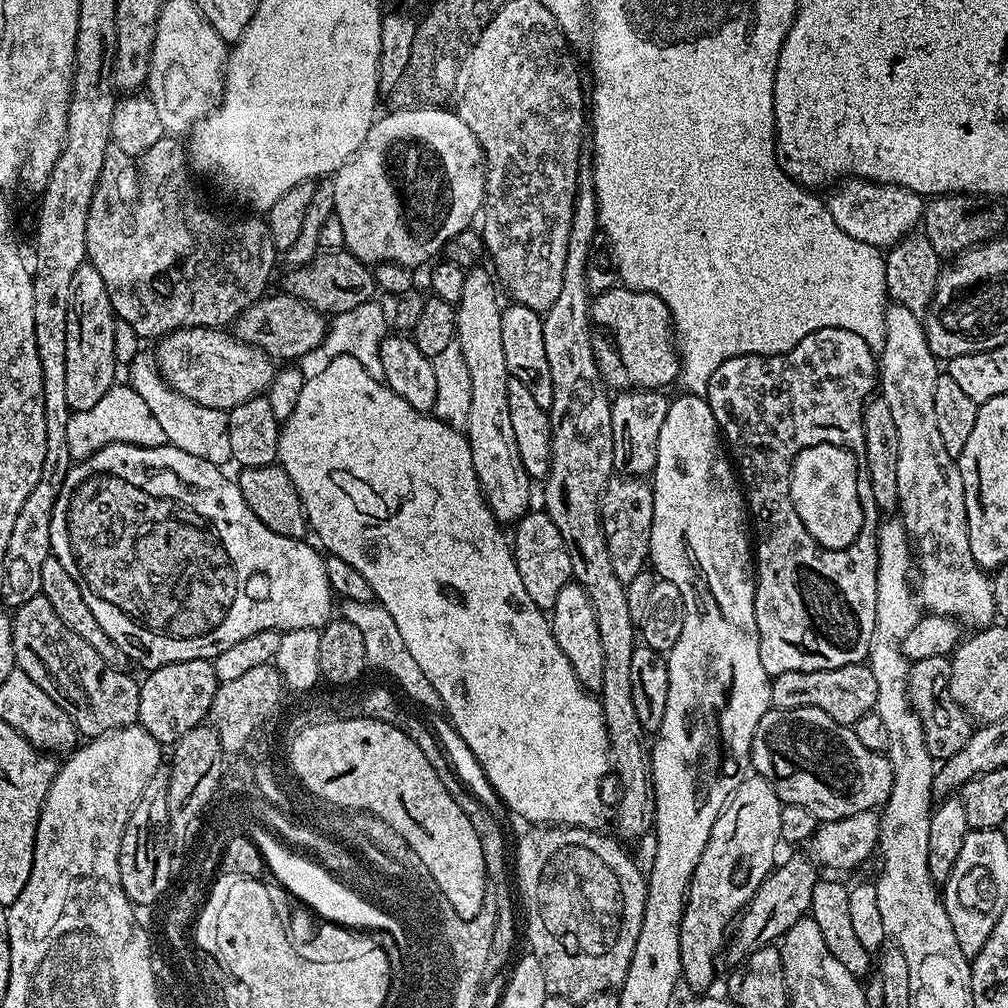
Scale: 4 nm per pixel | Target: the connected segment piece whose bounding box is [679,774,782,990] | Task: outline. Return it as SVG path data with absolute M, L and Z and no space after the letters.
M755 774L749 775L747 778L741 779L740 785L732 792L732 797L729 798L724 809L718 814L718 818L714 822L714 826L710 830L710 838L706 842L706 846L702 850L702 858L698 858L698 866L694 870L692 880L688 883L688 895L684 902L684 913L680 919L680 970L682 973L683 983L689 984L692 988L700 988L696 990L708 990L712 984L712 979L716 976L716 959L721 959L722 953L725 951L726 941L730 936L730 929L733 927L734 921L739 913L743 912L748 907L748 903L754 898L754 894L758 890L758 886L768 877L768 873L772 871L776 860L776 847L781 847L782 841L780 838L780 810L782 802L778 798L778 794L773 790L772 784L766 782L760 776Z

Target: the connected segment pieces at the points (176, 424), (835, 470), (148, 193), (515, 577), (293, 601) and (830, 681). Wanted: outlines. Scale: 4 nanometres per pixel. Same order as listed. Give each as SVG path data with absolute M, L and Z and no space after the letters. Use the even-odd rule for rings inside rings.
M137 351L129 359L128 384L141 395L142 400L150 409L150 414L161 426L165 441L177 451L197 455L212 465L223 467L232 460L230 441L228 437L229 422L225 409L199 406L185 395L178 394L169 387L156 369L156 358L151 352ZM227 462L227 463L226 463Z
M822 443L818 445L811 445L808 448L802 450L799 454L795 456L795 460L792 464L793 467L793 482L792 487L790 488L790 493L793 501L793 505L796 509L796 515L803 519L804 526L812 536L816 539L817 542L821 544L822 547L828 549L845 549L848 546L852 545L854 541L857 540L858 534L863 532L864 528L864 506L863 506L863 497L862 497L862 488L858 486L858 470L860 471L860 462L859 459L851 453L852 450L844 447L839 444L832 443Z
M165 134L160 141L155 142L154 146L151 146L140 156L124 154L118 146L111 143L105 152L105 162L102 165L98 186L94 190L94 198L90 202L88 217L86 218L87 259L98 270L98 274L102 274L102 282L106 286L106 294L108 295L108 301L112 304L113 313L123 323L125 320L138 335L152 336L151 338L167 336L169 332L174 332L177 328L202 328L205 327L205 324L213 325L215 328L224 328L231 325L237 316L241 316L247 310L250 304L256 303L257 300L261 299L269 291L268 279L272 276L272 267L275 266L276 256L278 256L278 249L270 238L267 219L256 216L250 218L250 216L243 214L236 223L227 224L226 222L216 220L216 216L212 216L212 212L208 212L208 208L204 208L204 204L200 204L200 196L196 196L196 192L192 192L192 184L188 184L190 157L185 145L183 143L179 144L176 140L179 139ZM192 232L196 233L201 241L200 246L192 248L180 246L183 242L186 244L193 242L194 238L190 235ZM206 294L211 294L210 306L206 312L206 320L202 320L198 318L200 314L200 300L204 299Z
M328 360L325 365L321 372L305 379L302 394L298 394L298 402L294 405L294 414L290 414L290 418L279 425L277 438L276 459L286 474L290 474L294 490L298 490L309 529L313 533L316 531L317 538L324 543L325 553L342 558L342 562L350 562L350 566L354 566L354 570L358 570L358 574L370 582L373 597L386 609L390 618L394 618L401 632L406 634L414 662L418 662L422 674L426 674L430 686L434 686L440 695L443 711L448 711L461 742L472 751L473 758L480 763L485 778L504 799L505 806L514 815L529 820L527 823L532 826L599 829L604 820L600 783L603 782L604 775L609 775L610 772L610 749L604 711L599 699L580 685L566 654L562 654L558 642L554 642L552 626L545 609L535 604L522 586L522 574L518 574L509 537L500 533L501 525L492 516L480 490L468 437L461 429L442 423L435 415L416 412L414 406L398 398L398 394L382 390L379 383L373 382L369 376L365 376L364 371L356 367L355 360Z
M111 475L92 476L89 480L82 481L77 486L72 501L68 504L68 540L72 543L73 550L76 551L74 568L82 577L89 593L97 592L106 603L113 604L118 611L125 612L132 620L137 620L156 639L160 653L154 661L155 667L161 668L167 664L173 664L176 660L213 661L218 654L222 654L222 650L230 650L234 642L242 642L242 638L250 638L250 634L258 634L262 630L271 628L278 633L307 628L319 630L333 619L334 593L326 578L325 557L319 551L316 553L308 545L307 539L295 540L289 536L274 534L274 530L262 526L254 510L246 506L235 479L227 475L223 476L214 486L214 490L210 492L210 496L204 500L204 494L192 494L192 490L188 488L190 478L186 484L186 492L184 492L184 484L176 484L176 476L152 476L152 484L128 484L124 475Z
M867 663L851 664L834 670L814 670L799 672L790 670L786 674L771 677L773 708L813 708L822 710L822 714L830 714L834 722L854 725L862 714L873 711L878 698L878 686L874 682L874 674Z

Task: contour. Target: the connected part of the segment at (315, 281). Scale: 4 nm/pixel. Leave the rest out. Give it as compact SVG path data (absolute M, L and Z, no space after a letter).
M346 250L321 251L309 264L301 264L288 271L292 272L284 276L283 291L332 316L369 303L375 297L372 295L377 295L378 292L373 269Z

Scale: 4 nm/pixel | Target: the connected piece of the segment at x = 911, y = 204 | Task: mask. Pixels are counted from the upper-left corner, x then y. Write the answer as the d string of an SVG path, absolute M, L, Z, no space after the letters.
M852 178L837 183L832 190L826 196L826 203L834 222L838 222L850 238L858 238L858 242L866 242L873 248L891 248L921 223L924 214L925 201L920 195L897 184L878 184L874 180Z

